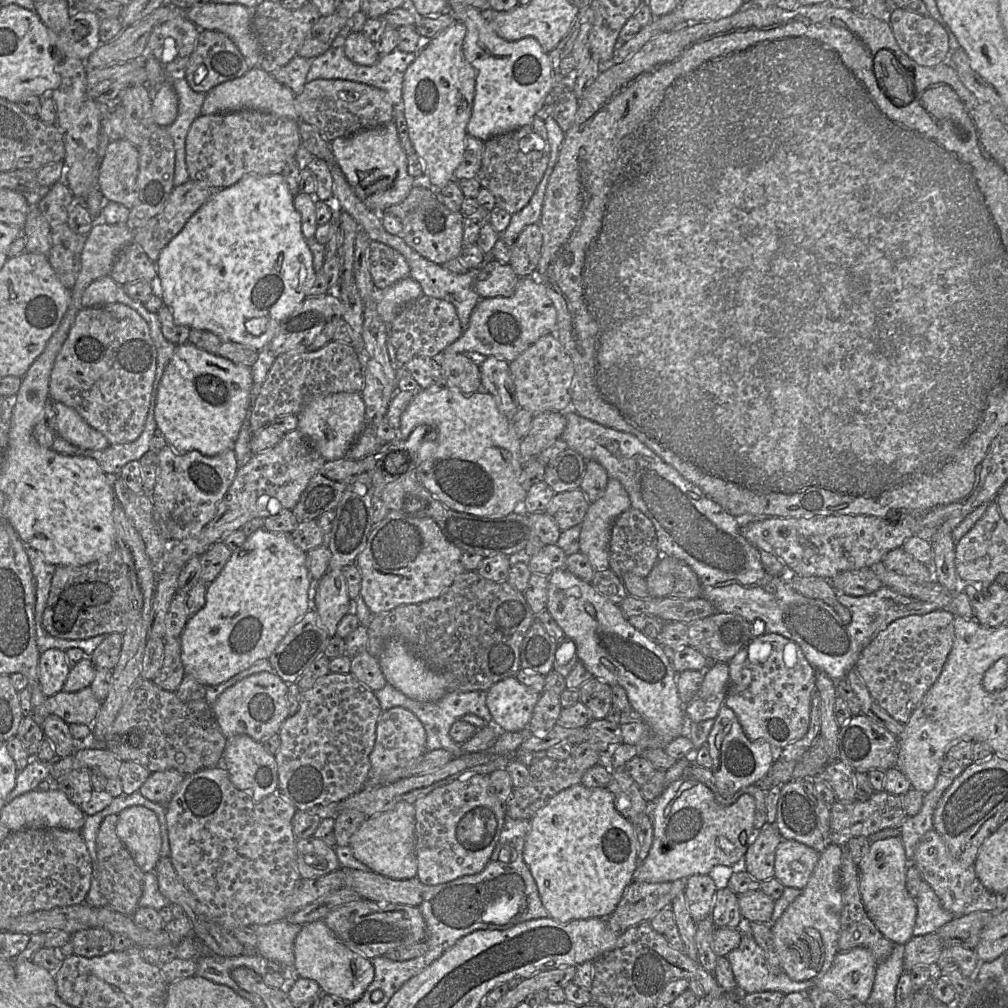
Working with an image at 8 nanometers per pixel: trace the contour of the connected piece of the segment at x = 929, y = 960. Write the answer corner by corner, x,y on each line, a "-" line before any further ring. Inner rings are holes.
936,932
923,936
913,936
905,945
905,972
916,966
935,967
943,950
941,939

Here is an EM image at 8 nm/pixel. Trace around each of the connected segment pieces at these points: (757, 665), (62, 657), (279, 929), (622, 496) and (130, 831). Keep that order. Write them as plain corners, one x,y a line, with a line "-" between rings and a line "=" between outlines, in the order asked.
764,634
752,638
728,662
728,666
729,683
724,705
734,711
747,738
783,749
805,736
810,723
811,700
816,691
816,669
805,658
798,644
779,634
=
51,648
40,654
39,682
46,697
63,691
70,669
65,651
=
281,920
267,925
253,925
248,927
253,927
256,933
258,954
281,968
294,968
294,943
302,926
303,925
291,923
288,920
=
609,478
602,497
590,503
581,523
579,552
588,558
595,571
609,568
609,543
613,523
630,507
628,493
614,478
=
144,806
125,808
118,814
117,835
144,872
154,872
161,858
162,837
156,813

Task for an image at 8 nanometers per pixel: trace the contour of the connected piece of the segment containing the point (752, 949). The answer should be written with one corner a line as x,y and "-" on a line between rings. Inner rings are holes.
740,929
743,936
740,945
727,955
731,964
738,993
777,991
786,995
806,991
815,985
815,981
794,981
784,972
775,974
768,968
763,949
748,931

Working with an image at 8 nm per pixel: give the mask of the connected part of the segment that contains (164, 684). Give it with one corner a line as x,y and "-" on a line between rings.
179,638
165,639
163,666
153,682
164,690
176,692
184,675

